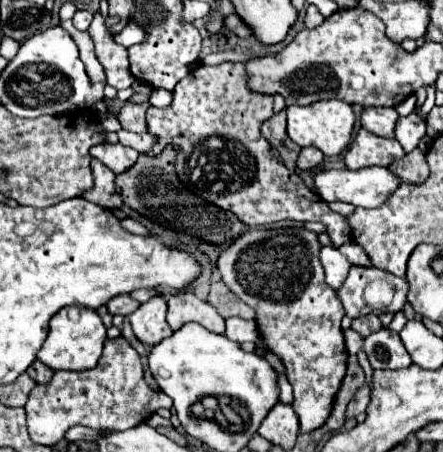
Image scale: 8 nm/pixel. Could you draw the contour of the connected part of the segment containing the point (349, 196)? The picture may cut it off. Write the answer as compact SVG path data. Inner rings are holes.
M372 166L368 170L358 170L358 172L350 172L350 170L320 170L314 176L314 184L322 196L322 200L326 202L348 202L360 208L376 208L380 204L384 204L384 200L392 194L392 190L398 188L398 178L384 168Z

